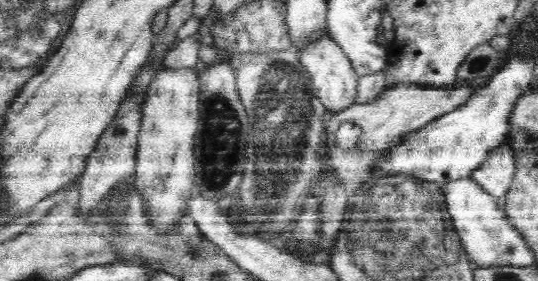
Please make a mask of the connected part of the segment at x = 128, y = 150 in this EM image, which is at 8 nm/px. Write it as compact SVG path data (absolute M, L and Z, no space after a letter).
M147 61L134 77L132 84L127 89L125 103L119 106L118 115L106 128L98 139L94 152L87 158L86 168L82 178L79 178L75 195L79 197L78 206L81 206L81 214L90 214L90 206L95 206L100 199L111 192L115 184L124 180L132 180L135 174L135 162L137 155L138 136L141 130L143 116L143 102L146 100L146 88L158 72L152 67L152 62Z

